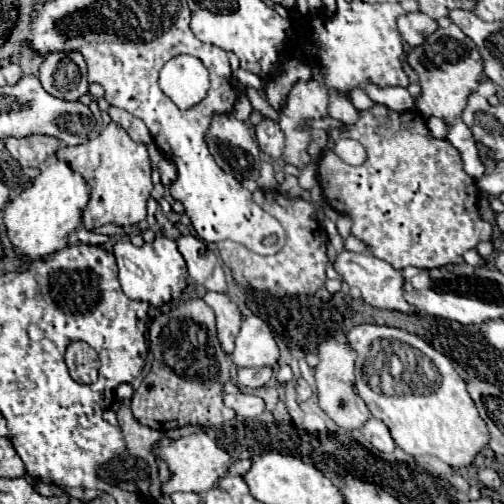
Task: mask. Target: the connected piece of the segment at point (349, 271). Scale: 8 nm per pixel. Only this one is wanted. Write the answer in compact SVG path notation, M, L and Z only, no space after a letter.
M344 250L338 254L334 266L336 266L336 272L342 276L342 280L346 280L352 288L358 288L362 292L362 300L366 300L366 304L370 304L374 308L404 312L404 314L416 314L418 312L416 306L412 306L404 300L402 270L392 268L386 260L380 260L374 254L356 254L356 252Z

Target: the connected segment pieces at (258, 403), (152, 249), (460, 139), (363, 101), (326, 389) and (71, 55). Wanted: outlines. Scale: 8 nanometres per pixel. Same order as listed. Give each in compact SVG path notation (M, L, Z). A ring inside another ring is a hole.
M226 394L226 406L234 408L236 414L240 414L244 418L260 416L266 408L264 400L254 394Z
M158 236L152 244L136 248L130 240L118 240L112 246L112 254L118 260L122 290L132 300L142 300L152 306L162 306L172 298L178 298L186 288L192 288L186 276L186 262L176 248L176 242ZM116 252L116 254L114 254Z
M460 118L450 126L446 140L460 152L462 162L464 162L464 170L466 170L468 176L478 178L478 176L484 174L484 164L480 162L478 148L476 148L476 142L472 138L472 132L466 128L466 124Z
M354 90L352 94L350 94L350 98L352 98L352 104L356 106L356 110L368 110L368 108L372 108L374 106L374 100L370 100L370 96L364 92L364 90Z
M346 334L330 336L318 346L318 366L316 366L316 388L318 388L318 402L320 408L340 426L346 430L356 430L360 428L368 418L370 410L366 402L356 394L354 386L354 360L356 360L356 350L348 344Z
M78 50L48 52L40 64L40 82L46 92L64 100L78 100L88 92L88 68Z

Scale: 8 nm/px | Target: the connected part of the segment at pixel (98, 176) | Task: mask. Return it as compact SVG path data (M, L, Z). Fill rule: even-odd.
M110 122L94 140L88 140L86 144L60 148L56 158L66 160L92 186L90 202L82 214L82 222L88 230L104 224L132 226L146 218L146 202L152 192L148 150L144 144L134 142L120 124Z

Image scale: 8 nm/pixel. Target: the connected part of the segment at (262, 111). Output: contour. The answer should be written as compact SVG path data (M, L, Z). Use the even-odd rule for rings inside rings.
M248 88L246 94L248 94L248 98L250 98L254 110L256 110L262 118L268 118L268 120L278 122L278 112L276 112L268 102L266 102L266 98L262 98L262 96L260 96L256 90L252 90L252 88Z

